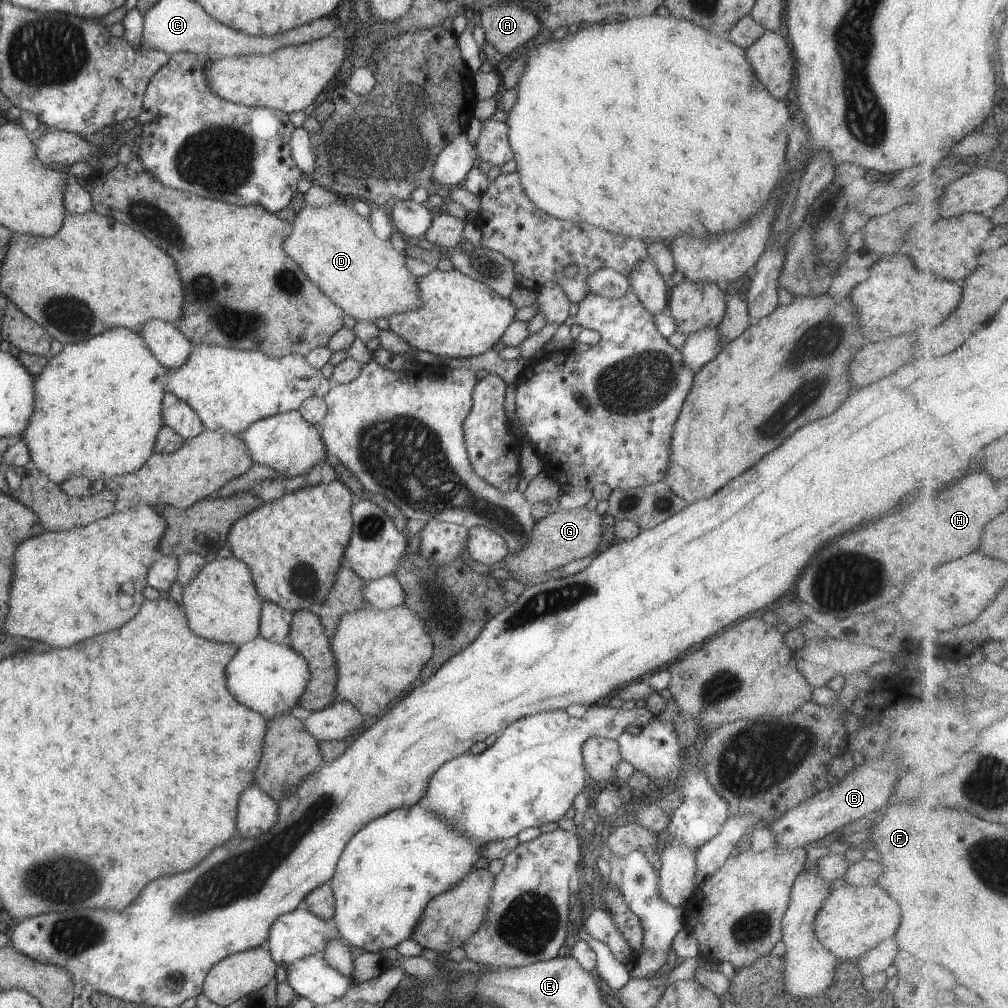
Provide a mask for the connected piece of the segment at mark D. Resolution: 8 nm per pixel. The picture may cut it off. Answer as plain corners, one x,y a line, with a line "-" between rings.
347,201
324,207
305,205
295,213
292,231
282,242
282,249
329,300
355,321
367,320
382,324
391,315
420,307
416,278
405,267
405,256
397,253
387,239
379,238
371,230
368,220
355,213

